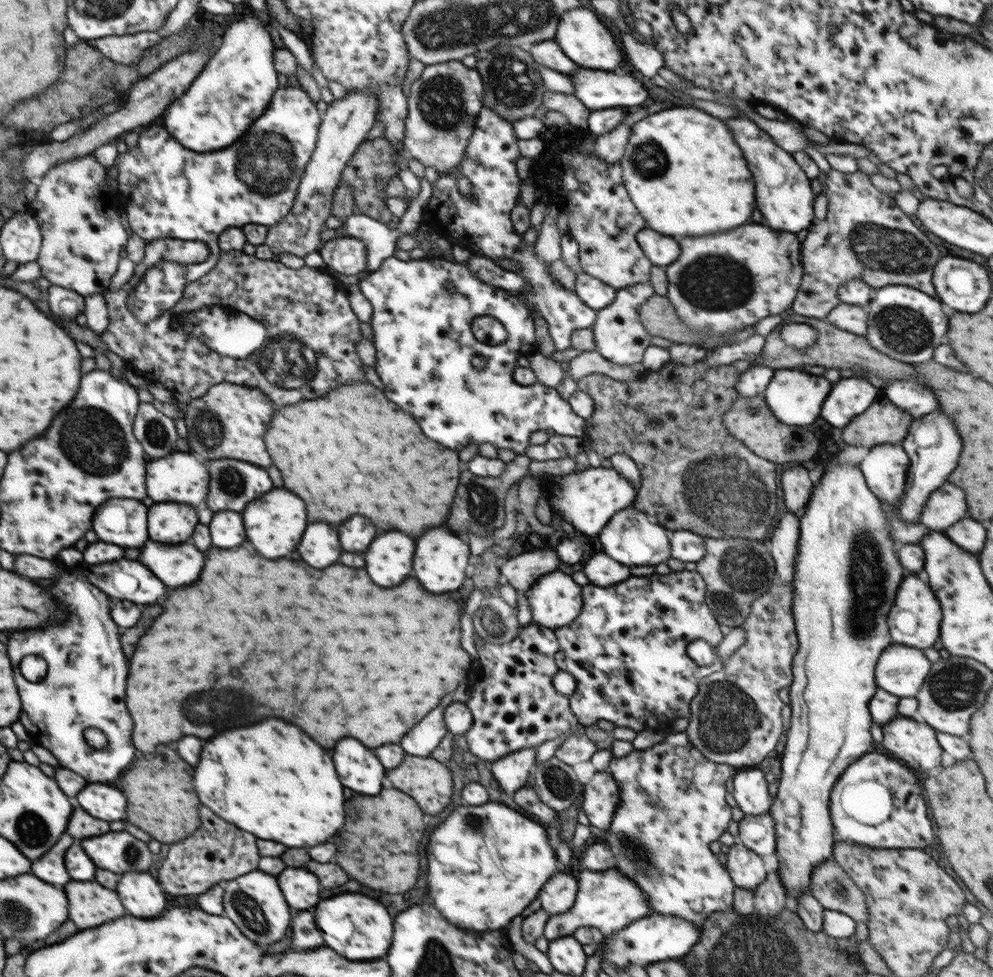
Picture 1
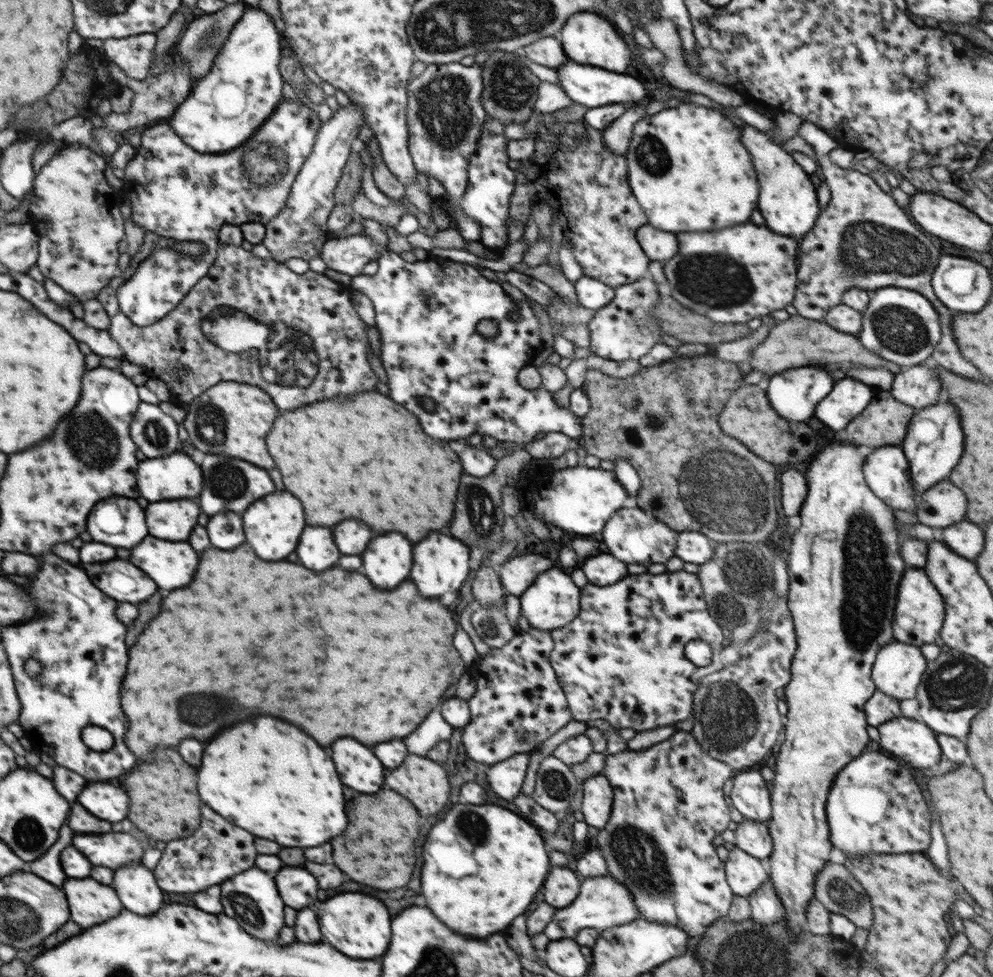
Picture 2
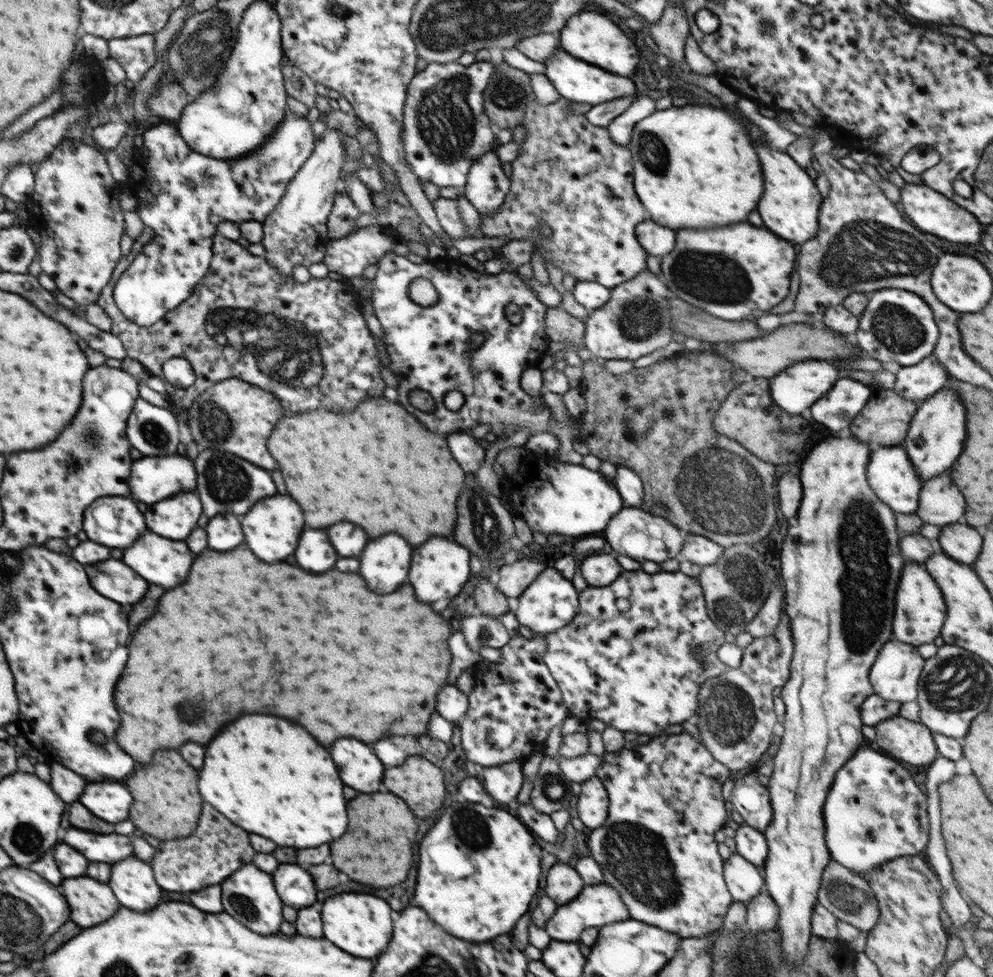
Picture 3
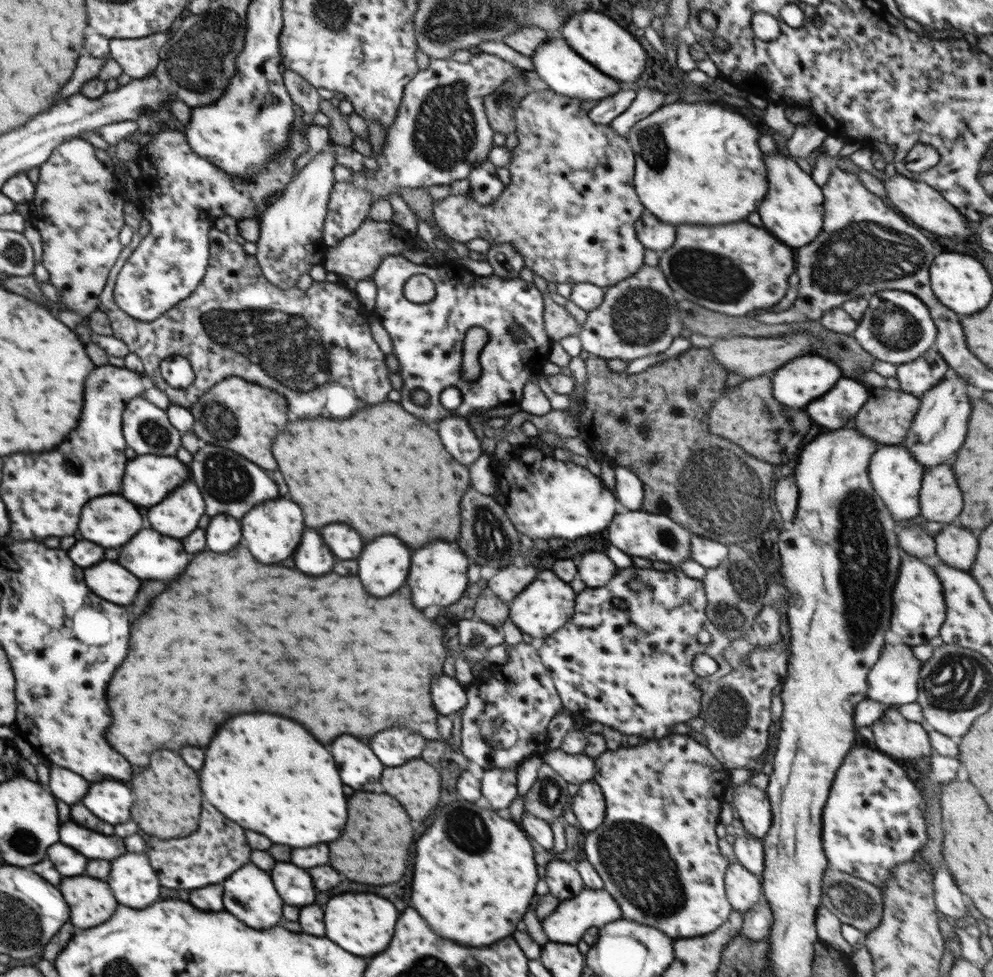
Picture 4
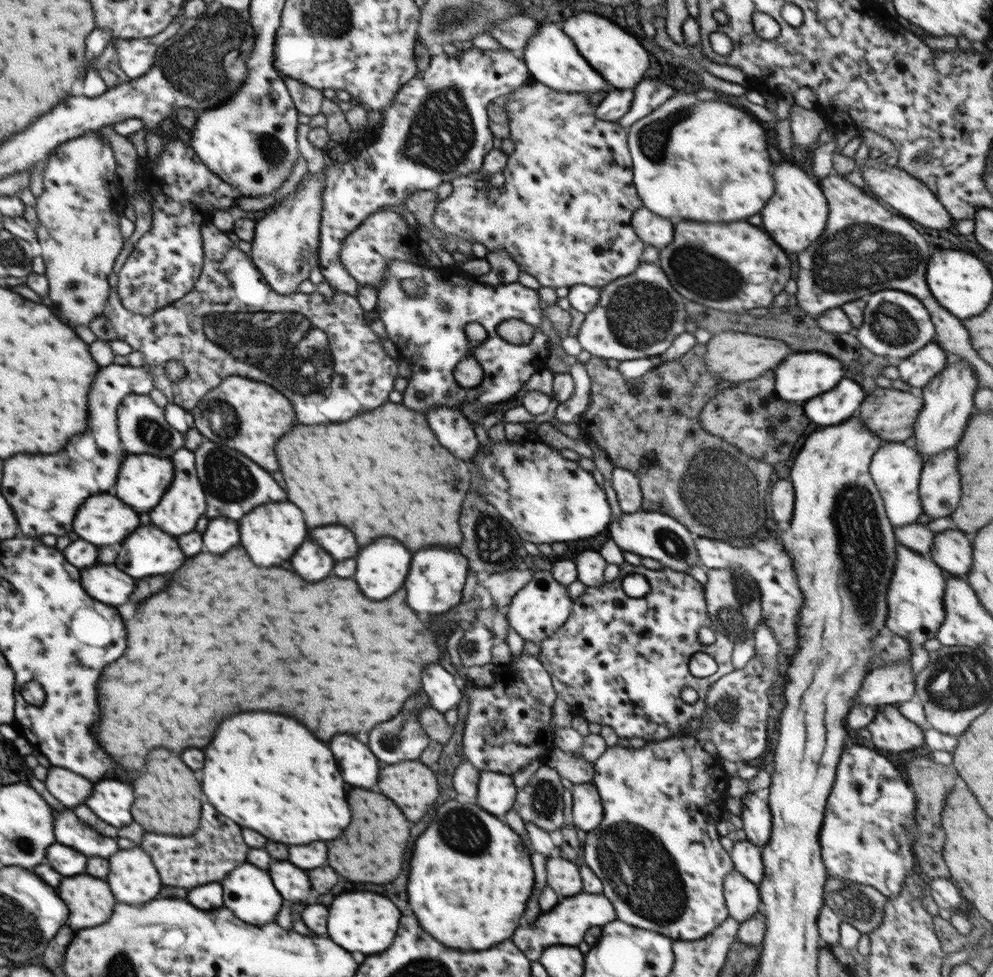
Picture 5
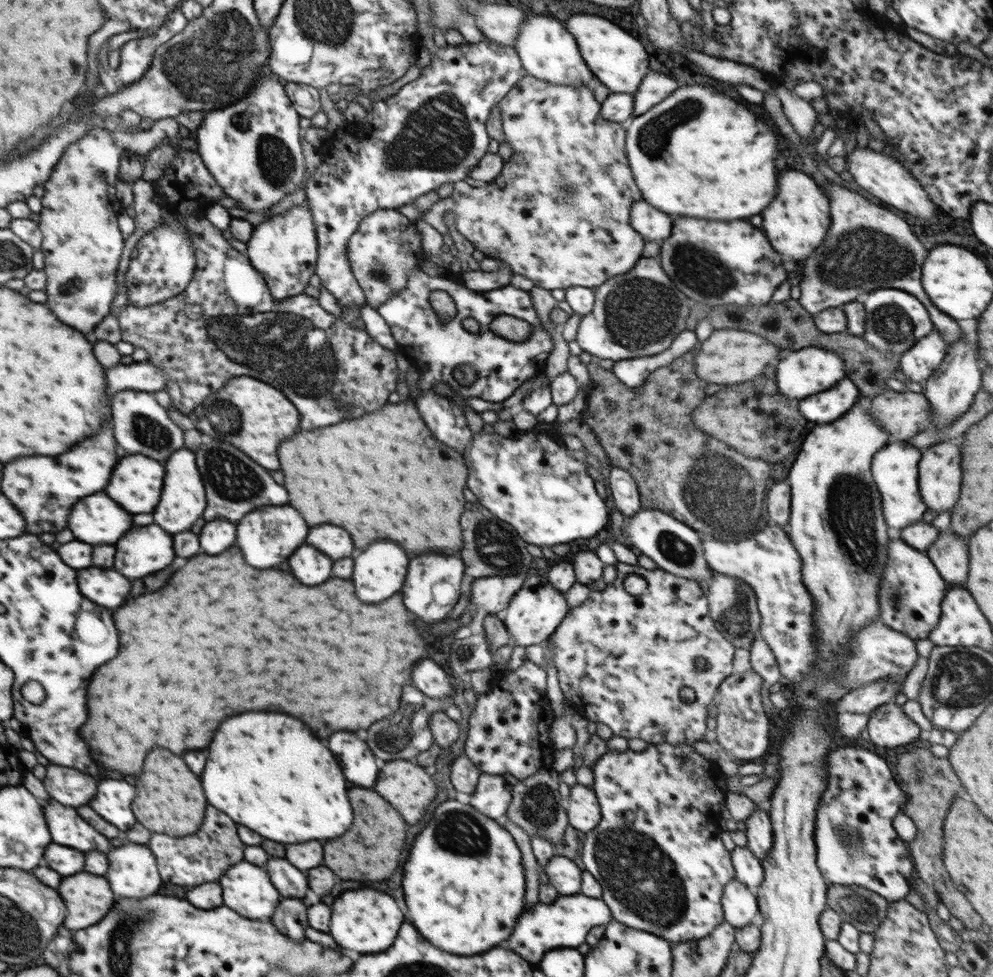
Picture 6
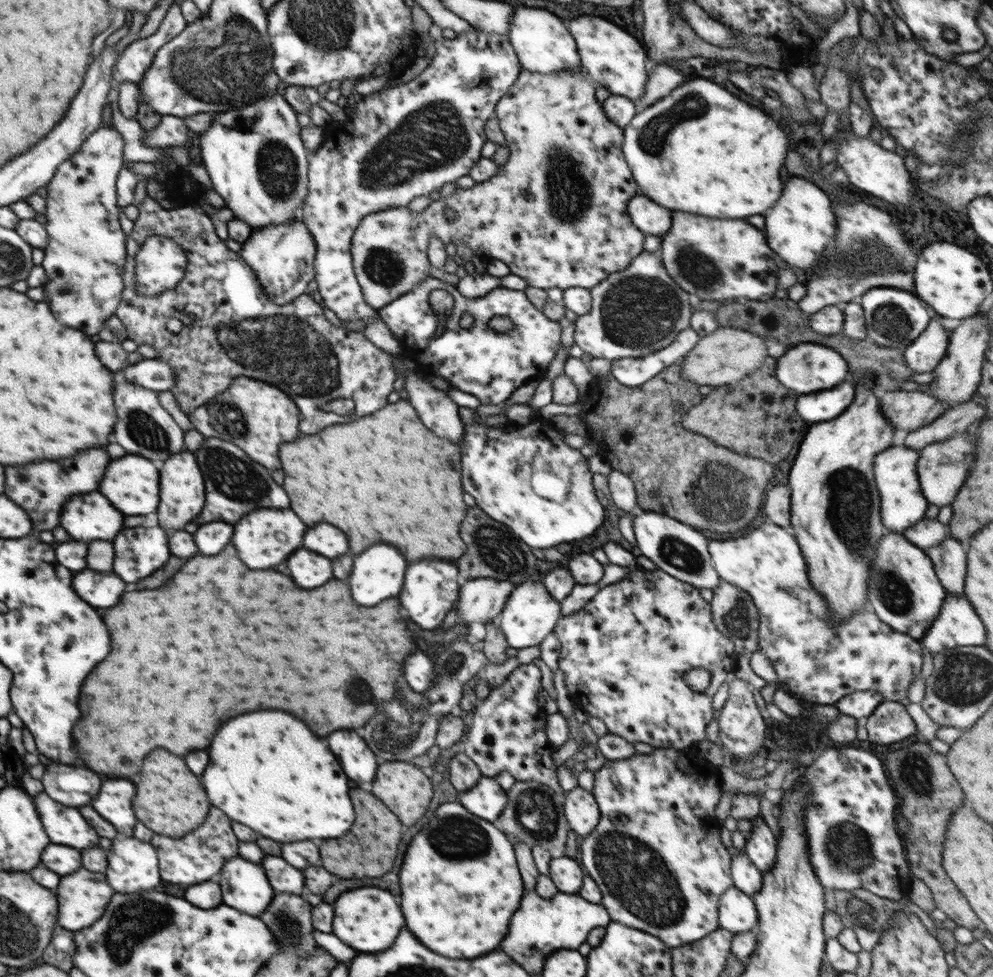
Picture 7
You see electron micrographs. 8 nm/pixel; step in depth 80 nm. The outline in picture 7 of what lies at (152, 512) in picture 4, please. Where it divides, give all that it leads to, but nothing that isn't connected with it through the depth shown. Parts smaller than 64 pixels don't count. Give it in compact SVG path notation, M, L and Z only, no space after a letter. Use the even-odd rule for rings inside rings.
M188 450L171 454L160 470L160 506L158 506L158 520L164 528L180 530L188 522L194 520L194 516L200 514L204 506L204 478L196 464L194 452Z

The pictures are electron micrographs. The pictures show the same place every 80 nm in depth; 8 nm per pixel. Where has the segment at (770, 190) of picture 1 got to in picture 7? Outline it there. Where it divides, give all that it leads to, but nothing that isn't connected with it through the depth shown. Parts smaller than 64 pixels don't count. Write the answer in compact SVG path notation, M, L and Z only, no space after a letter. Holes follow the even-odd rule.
M792 176L784 182L784 192L780 200L764 214L764 218L768 246L778 256L782 256L784 262L807 273L811 272L814 265L820 264L821 256L832 242L838 224L828 195L806 178L798 176Z

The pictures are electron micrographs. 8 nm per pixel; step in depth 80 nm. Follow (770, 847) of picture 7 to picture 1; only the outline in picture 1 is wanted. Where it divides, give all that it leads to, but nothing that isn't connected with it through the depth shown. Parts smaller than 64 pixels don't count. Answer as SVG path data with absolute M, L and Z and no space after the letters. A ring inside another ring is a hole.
M746 768L734 774L734 798L738 808L748 815L763 815L770 810L770 793L765 772L760 768Z

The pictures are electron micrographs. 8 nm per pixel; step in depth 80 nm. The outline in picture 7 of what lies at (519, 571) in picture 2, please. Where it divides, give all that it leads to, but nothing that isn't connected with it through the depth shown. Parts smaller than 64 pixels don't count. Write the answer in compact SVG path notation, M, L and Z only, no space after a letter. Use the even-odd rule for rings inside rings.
M475 578L470 579L466 585L459 589L459 599L455 604L458 608L459 619L458 623L462 625L472 624L472 622L483 622L484 624L490 621L496 621L502 609L506 606L506 601L509 599L511 592L517 587L517 584L506 582L506 580L496 580L496 578Z

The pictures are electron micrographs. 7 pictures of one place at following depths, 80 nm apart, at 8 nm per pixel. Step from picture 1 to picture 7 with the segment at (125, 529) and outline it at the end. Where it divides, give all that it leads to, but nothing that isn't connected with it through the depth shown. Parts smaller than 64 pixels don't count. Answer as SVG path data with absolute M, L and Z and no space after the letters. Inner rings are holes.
M100 492L80 494L64 506L64 530L74 540L114 540L124 526L124 516Z

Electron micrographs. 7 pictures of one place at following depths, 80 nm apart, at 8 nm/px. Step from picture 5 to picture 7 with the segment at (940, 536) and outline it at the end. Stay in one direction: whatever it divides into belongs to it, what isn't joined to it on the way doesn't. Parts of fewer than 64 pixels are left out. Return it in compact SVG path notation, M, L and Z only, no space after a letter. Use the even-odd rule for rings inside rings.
M946 537L938 546L931 546L925 552L933 562L934 570L950 595L964 592L966 578L966 552L954 537Z

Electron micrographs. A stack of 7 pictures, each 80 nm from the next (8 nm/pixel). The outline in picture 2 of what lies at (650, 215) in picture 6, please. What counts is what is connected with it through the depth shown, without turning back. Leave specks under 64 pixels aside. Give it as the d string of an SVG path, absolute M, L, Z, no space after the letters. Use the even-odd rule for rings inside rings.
M646 224L638 229L636 235L638 244L651 261L665 263L678 254L674 234L668 234Z

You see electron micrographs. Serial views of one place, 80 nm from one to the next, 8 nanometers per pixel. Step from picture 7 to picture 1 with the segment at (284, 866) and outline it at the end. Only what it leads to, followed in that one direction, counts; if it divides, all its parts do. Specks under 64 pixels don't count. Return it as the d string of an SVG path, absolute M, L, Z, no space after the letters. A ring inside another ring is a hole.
M286 868L278 876L278 884L292 908L308 910L320 902L320 882L312 872Z

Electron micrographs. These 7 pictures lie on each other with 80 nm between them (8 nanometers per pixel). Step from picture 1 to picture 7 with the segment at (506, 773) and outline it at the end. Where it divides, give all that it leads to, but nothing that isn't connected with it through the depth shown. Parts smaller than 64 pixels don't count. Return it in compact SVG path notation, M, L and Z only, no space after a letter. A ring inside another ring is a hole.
M482 776L476 786L463 792L460 799L460 804L469 813L488 822L494 822L501 816L507 802L507 792L496 782L496 778L486 778L486 776Z

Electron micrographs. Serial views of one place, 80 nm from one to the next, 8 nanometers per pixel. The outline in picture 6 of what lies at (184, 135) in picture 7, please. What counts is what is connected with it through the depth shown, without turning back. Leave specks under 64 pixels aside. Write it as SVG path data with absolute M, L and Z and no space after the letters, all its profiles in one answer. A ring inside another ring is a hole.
M162 118L145 126L142 131L114 131L94 126L64 149L64 156L54 166L41 197L39 228L43 232L41 250L44 272L47 274L45 292L48 308L68 326L92 332L95 326L111 314L111 304L118 292L116 271L125 239L118 229L122 206L115 186L120 174L120 158L124 149L145 157L162 142L172 142L183 133L174 118Z

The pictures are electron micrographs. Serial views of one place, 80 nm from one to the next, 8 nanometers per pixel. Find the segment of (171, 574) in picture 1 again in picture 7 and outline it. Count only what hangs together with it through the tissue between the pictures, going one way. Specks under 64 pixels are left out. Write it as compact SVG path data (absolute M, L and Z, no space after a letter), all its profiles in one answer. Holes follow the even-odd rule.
M160 526L124 528L112 544L116 548L114 572L124 582L138 582L138 578L150 576L170 558L168 538Z

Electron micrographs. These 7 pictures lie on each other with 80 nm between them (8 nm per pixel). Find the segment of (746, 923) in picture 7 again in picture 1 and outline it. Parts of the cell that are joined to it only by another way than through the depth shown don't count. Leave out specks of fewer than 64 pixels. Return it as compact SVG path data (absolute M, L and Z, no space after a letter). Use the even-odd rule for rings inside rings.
M738 841L729 848L726 870L736 887L748 890L754 890L767 875L763 857Z

